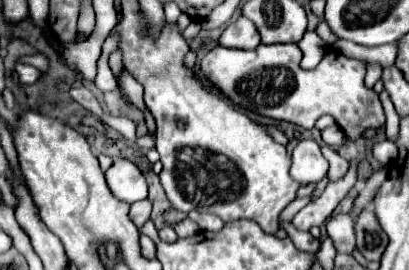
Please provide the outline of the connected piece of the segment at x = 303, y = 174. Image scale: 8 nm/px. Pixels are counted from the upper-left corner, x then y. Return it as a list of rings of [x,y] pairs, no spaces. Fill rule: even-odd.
[[[298,139],[292,151],[292,177],[302,185],[318,183],[328,171],[328,161],[320,153],[320,145],[314,139]]]

